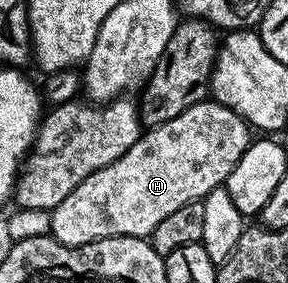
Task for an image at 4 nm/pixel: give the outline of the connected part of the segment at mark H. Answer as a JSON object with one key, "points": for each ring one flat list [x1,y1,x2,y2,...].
{"points":[[213,99,196,103,192,107,188,107,188,111,176,115,176,119,168,119,168,123,147,128,139,141,132,147,128,147,128,151,124,151,124,155,120,155,120,159,116,159,116,163,108,163,108,167,104,167,100,171,88,175,88,179,84,179,84,183,80,183,80,187,76,187,76,191,72,191,72,195,68,195,68,199,64,199,64,203,60,203,50,213,49,236,53,237,54,240,58,241,61,245,87,245,88,243,99,241,105,237,149,238,150,233,156,231,156,227,160,227,160,223,163,219,165,219,167,215,172,215,172,211,184,207,184,203,202,201,213,189,225,186,232,167,236,167,240,155,244,155,244,151,250,146,251,140,251,126,247,125,240,115,236,115,236,111,219,105,218,102]]}

